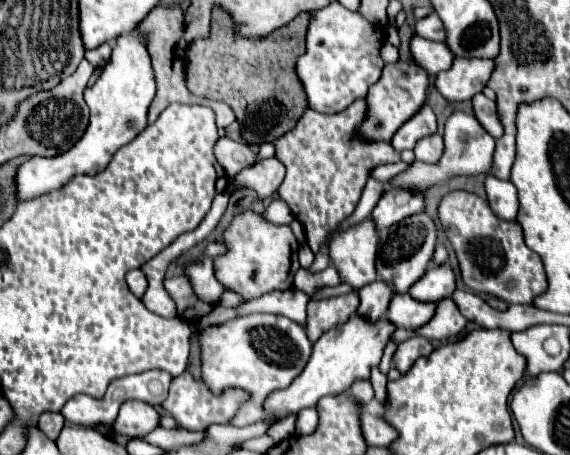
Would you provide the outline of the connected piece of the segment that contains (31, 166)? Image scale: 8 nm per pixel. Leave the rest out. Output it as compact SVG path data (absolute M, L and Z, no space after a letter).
M131 30L127 34L121 34L113 44L113 56L103 68L97 82L85 90L85 102L91 110L89 128L69 152L55 156L55 158L43 158L33 156L23 166L19 166L17 172L17 198L19 202L41 196L43 192L61 188L71 176L77 174L99 174L113 154L129 144L139 132L147 128L147 110L151 106L151 100L155 96L155 74L151 66L151 56L147 52L147 36L139 30Z

